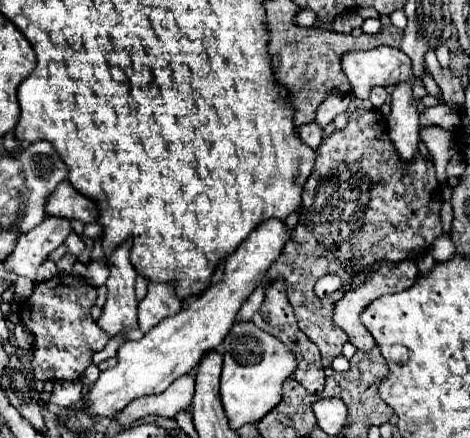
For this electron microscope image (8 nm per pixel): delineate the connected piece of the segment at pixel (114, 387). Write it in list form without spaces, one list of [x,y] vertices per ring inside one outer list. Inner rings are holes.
[[[270,218],[258,224],[236,248],[236,252],[226,258],[224,278],[218,286],[206,288],[188,308],[164,318],[158,326],[144,334],[142,340],[128,340],[118,348],[116,368],[102,372],[92,390],[86,394],[90,412],[96,416],[114,416],[120,408],[126,408],[128,402],[146,394],[164,392],[176,378],[194,370],[200,358],[208,350],[214,350],[230,332],[240,306],[254,292],[254,288],[268,284],[268,268],[282,254],[290,236],[292,230],[284,220]]]

